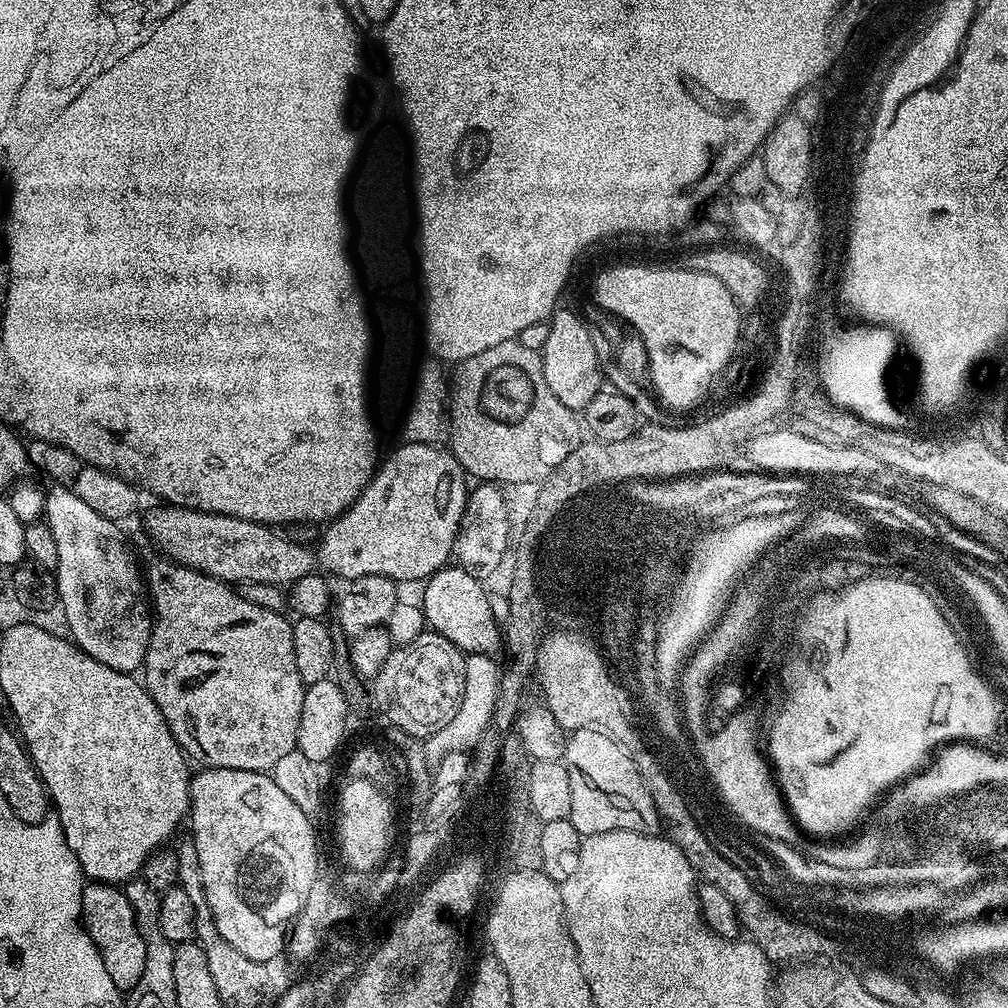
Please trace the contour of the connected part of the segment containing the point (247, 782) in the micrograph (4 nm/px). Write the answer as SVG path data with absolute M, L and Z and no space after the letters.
M204 768L200 773L193 775L190 780L190 824L192 820L192 833L190 839L196 844L198 863L202 870L202 884L205 887L206 900L213 912L214 922L217 923L218 932L226 938L230 946L246 958L263 962L272 962L285 951L285 943L289 937L289 931L296 920L296 916L303 908L306 898L309 897L310 888L318 881L316 875L316 832L312 829L313 821L278 786L273 782L271 775L263 772L251 772L250 770L226 770L225 768Z

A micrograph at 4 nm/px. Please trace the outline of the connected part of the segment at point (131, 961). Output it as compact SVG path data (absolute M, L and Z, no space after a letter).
M85 883L82 923L102 954L102 962L114 986L118 986L122 994L131 993L132 988L138 986L138 978L142 978L142 970L146 970L146 942L134 922L134 910L126 894L115 884Z

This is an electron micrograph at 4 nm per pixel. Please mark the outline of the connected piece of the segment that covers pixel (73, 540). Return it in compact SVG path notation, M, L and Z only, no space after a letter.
M53 483L45 493L44 520L58 543L58 566L55 568L56 585L59 588L59 605L71 633L73 643L77 644L95 661L110 666L112 670L129 674L143 667L145 652L152 633L152 612L148 603L146 582L138 560L117 521L91 510L82 498L67 485Z

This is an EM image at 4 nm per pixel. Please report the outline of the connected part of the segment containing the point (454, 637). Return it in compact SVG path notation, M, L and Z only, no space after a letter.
M445 566L433 576L429 576L423 588L424 619L431 631L454 642L454 646L458 646L465 654L488 654L493 651L491 648L499 646L502 628L491 612L490 593L487 587L471 576L465 568Z

